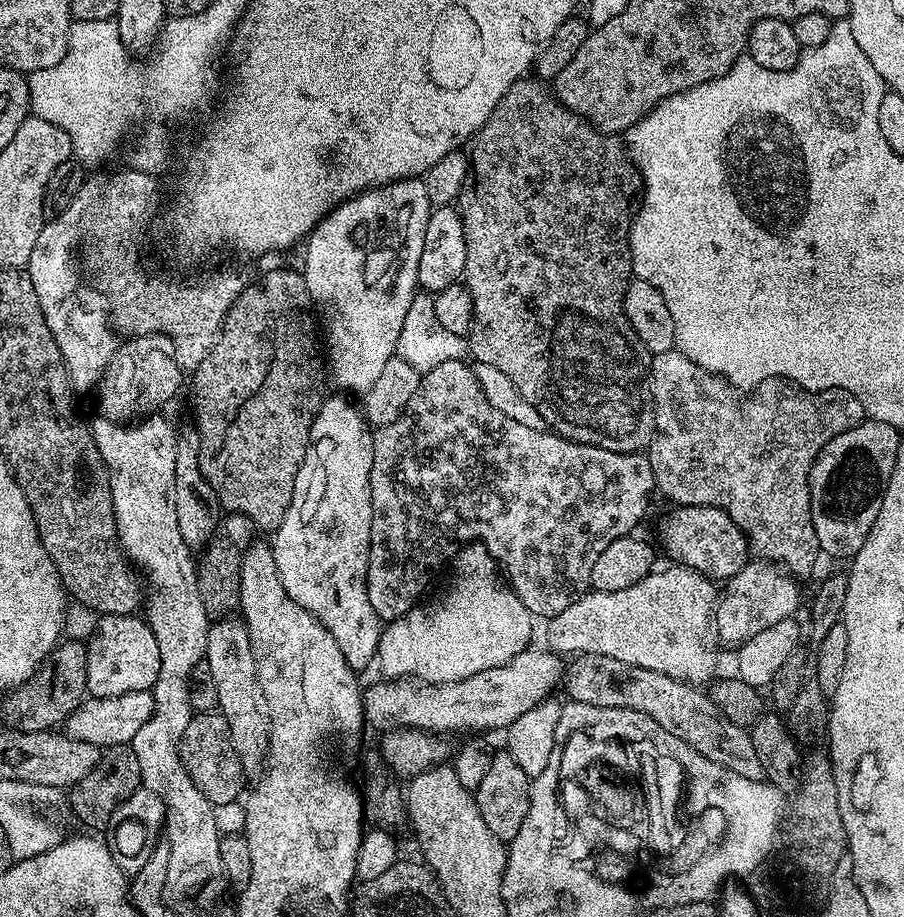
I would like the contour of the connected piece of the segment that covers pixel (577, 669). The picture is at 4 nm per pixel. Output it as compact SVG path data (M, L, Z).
M580 654L573 660L576 661L570 664L566 676L569 701L644 713L653 724L662 726L669 737L678 738L690 746L695 755L716 767L731 769L751 781L761 781L764 771L754 751L751 733L730 722L707 691L666 674L658 674L658 670L646 670L642 666L618 662L609 656Z

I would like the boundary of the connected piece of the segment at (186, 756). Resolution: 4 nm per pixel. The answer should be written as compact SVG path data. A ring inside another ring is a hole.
M219 711L197 712L193 715L190 726L186 726L186 734L182 734L180 757L182 766L186 766L198 790L202 790L204 797L214 806L232 804L236 799L237 801L241 799L245 791L246 773L232 745L232 735L226 718L221 716Z

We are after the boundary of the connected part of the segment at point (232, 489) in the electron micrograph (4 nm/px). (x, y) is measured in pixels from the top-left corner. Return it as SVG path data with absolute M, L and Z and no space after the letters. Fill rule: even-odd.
M272 268L261 280L256 280L253 284L252 281L245 283L242 294L238 294L238 298L232 303L226 314L224 324L220 328L220 337L214 342L210 354L206 354L206 358L202 358L200 365L191 373L192 404L196 407L194 427L200 435L198 462L202 474L210 481L212 489L216 491L221 509L246 514L261 529L275 530L286 518L286 510L290 510L290 502L294 498L294 482L298 478L298 470L308 453L308 435L312 429L312 419L319 414L320 407L324 405L326 399L326 391L324 392L326 356L322 351L321 337L320 340L316 337L316 328L318 332L318 320L314 315L310 290L306 290L303 271L296 269L295 272L292 268Z

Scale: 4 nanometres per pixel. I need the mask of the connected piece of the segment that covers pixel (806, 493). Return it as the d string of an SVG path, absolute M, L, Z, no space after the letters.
M679 350L655 353L650 360L650 375L647 377L646 383L650 389L652 414L656 418L654 439L647 449L646 455L648 461L652 463L658 492L676 500L672 502L709 504L718 510L726 510L726 514L730 514L730 518L734 518L734 522L743 530L745 538L748 539L749 549L759 559L771 560L772 563L787 568L797 578L810 575L816 568L816 559L821 559L822 553L818 534L814 534L808 475L818 458L818 454L824 449L826 442L830 442L832 436L837 436L854 426L858 426L860 421L865 419L862 402L858 402L858 398L854 398L841 388L827 388L821 392L809 392L808 389L801 388L793 384L792 381L783 378L766 380L759 388L749 391L747 394L741 394L727 380L715 376L713 372L707 372L702 366L698 366L693 360L686 358L686 354L682 354Z

